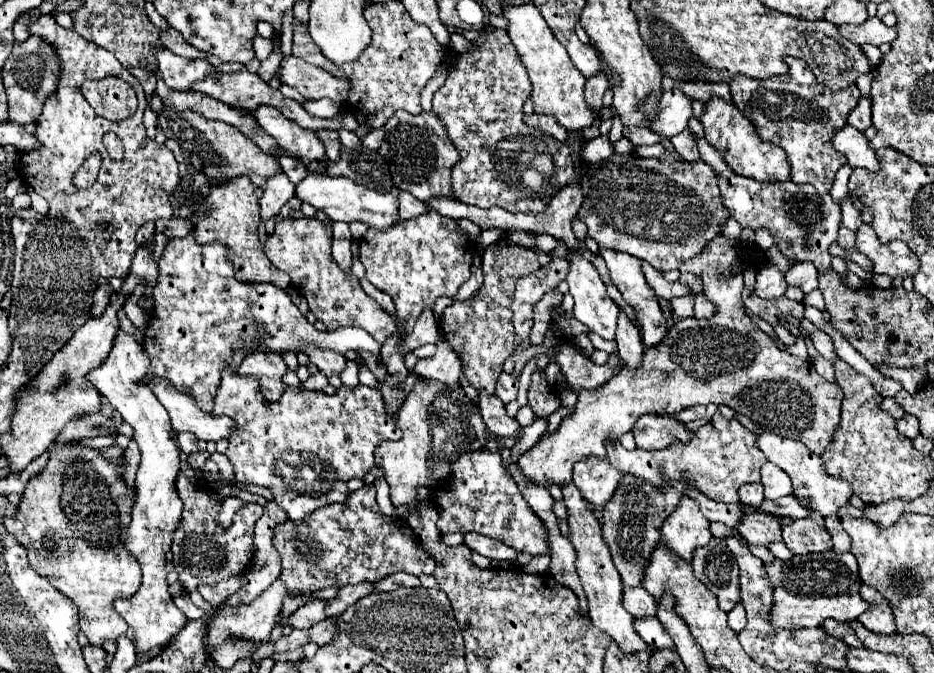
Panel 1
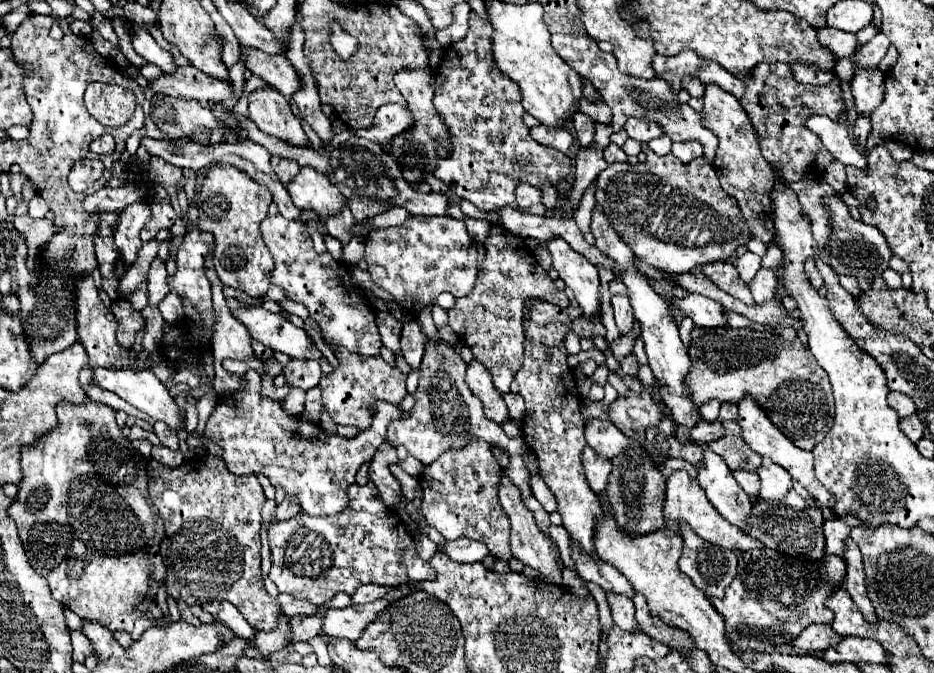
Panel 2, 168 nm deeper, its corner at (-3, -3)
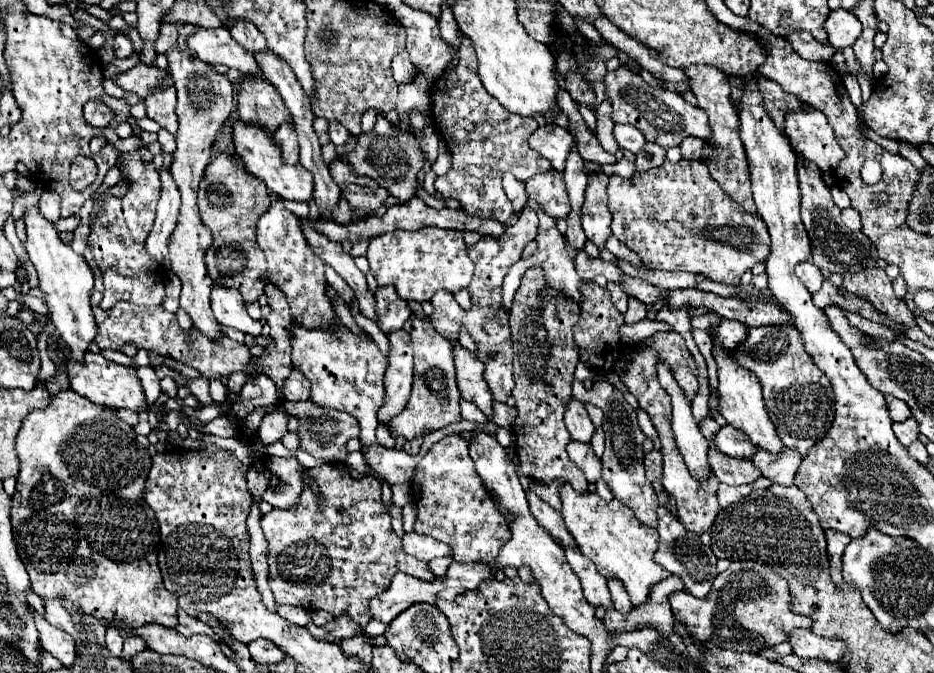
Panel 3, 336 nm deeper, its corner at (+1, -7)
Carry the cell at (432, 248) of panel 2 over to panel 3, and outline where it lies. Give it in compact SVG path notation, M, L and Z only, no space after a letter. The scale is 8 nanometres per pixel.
M426 226L424 230L396 230L370 240L366 258L378 286L394 286L406 302L426 302L438 290L456 294L466 288L474 274L474 262L466 254L464 232Z

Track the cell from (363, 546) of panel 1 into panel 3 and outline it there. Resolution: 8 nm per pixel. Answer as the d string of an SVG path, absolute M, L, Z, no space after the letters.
M324 464L310 470L312 478L320 486L320 494L324 494L324 506L316 504L316 496L308 486L300 494L300 500L294 510L278 510L274 508L270 514L266 514L260 522L264 536L268 540L268 564L270 564L270 588L274 592L276 604L290 604L300 606L306 610L326 610L332 616L340 616L342 612L348 612L358 624L366 626L370 622L368 616L368 602L376 594L382 594L392 576L396 572L410 574L420 580L432 580L436 578L426 562L420 562L412 558L410 554L404 554L400 546L400 538L394 534L390 526L390 514L382 506L380 500L380 482L372 476L364 476L360 480L354 480L348 474L342 474L336 466Z

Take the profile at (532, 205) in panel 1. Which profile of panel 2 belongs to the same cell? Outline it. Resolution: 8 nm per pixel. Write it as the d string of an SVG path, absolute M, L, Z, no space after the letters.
M518 182L518 186L516 186L516 202L518 202L518 206L522 210L526 210L532 204L540 202L540 190L534 188L534 186L528 186L526 182Z

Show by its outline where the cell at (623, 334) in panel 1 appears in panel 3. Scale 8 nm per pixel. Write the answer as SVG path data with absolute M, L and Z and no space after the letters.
M608 282L608 290L610 290L610 296L612 296L612 304L624 314L626 306L628 306L628 294L616 282Z

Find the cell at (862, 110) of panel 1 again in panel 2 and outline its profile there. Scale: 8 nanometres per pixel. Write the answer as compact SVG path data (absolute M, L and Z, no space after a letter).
M880 68L856 70L852 80L852 94L856 98L856 112L870 114L882 102L884 72Z

